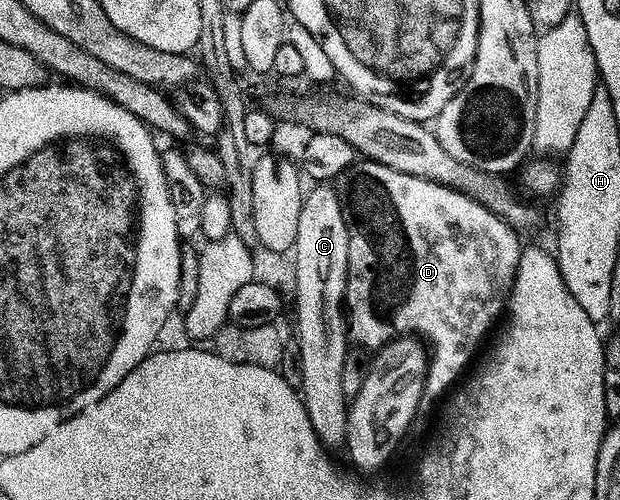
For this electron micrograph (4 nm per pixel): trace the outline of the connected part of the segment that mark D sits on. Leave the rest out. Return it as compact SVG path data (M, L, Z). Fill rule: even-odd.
M354 161L350 167L343 169L343 173L337 175L335 190L341 202L343 217L347 225L347 237L349 238L349 248L347 249L347 269L349 272L345 282L345 302L343 304L344 310L347 312L348 338L358 348L380 349L390 343L392 339L400 339L403 335L420 337L427 344L429 354L429 371L425 374L424 394L430 396L441 395L445 390L448 392L466 374L465 366L472 361L473 354L480 349L481 338L488 333L489 326L497 319L497 314L500 311L502 314L506 310L509 291L513 287L519 257L523 250L523 243L517 240L517 235L513 232L516 230L506 223L500 215L496 215L494 211L483 206L479 200L473 199L461 191L455 191L452 187L445 187L441 183L432 183L430 179L404 175L382 163Z

